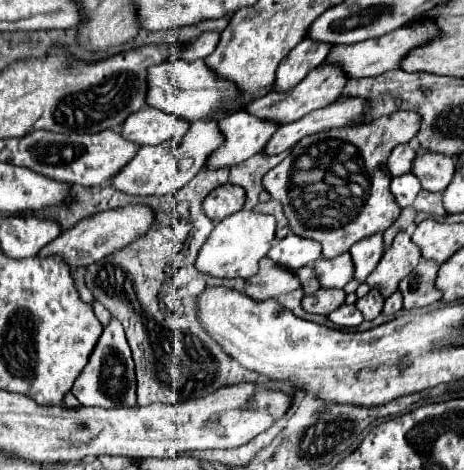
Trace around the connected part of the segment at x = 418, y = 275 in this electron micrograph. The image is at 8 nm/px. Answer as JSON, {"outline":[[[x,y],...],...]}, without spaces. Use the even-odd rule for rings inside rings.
{"outline":[[[419,261],[419,265],[403,279],[399,285],[399,291],[403,295],[403,307],[427,307],[441,299],[441,293],[435,289],[435,277],[437,277],[439,265],[431,261]]]}

